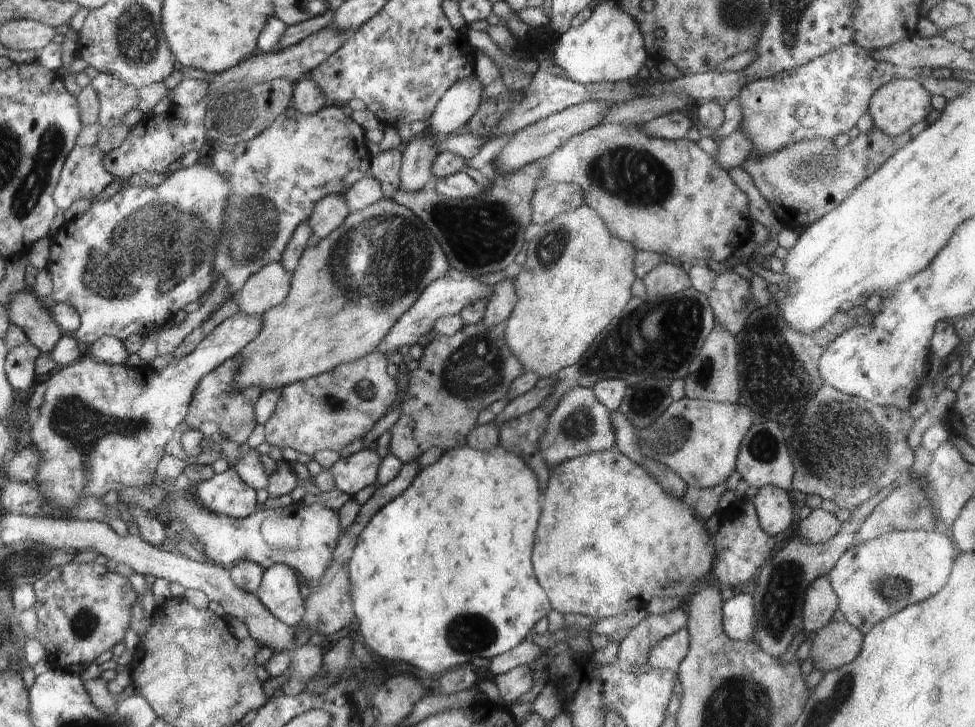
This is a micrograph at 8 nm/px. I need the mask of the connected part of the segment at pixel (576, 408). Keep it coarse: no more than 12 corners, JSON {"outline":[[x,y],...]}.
{"outline":[[573,386],[539,442],[550,467],[615,448],[609,414]]}

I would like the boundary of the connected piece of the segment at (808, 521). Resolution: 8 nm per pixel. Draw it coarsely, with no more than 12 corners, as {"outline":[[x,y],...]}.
{"outline":[[812,509],[798,532],[812,544],[828,542],[841,527],[835,513]]}

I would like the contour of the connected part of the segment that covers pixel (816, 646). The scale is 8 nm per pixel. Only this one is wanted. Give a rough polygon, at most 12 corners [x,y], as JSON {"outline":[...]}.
{"outline":[[848,621],[813,634],[809,658],[828,672],[860,654],[863,634]]}

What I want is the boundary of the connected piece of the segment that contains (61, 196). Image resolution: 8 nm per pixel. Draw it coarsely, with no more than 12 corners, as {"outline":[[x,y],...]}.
{"outline":[[96,145],[74,148],[53,192],[58,210],[114,180]]}

